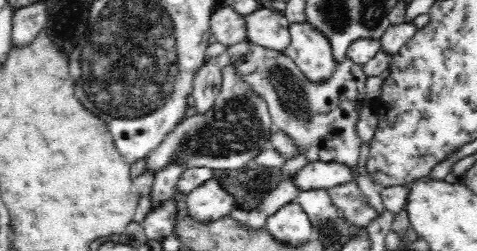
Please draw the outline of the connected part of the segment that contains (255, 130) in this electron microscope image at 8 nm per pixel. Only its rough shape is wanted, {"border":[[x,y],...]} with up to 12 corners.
{"border":[[222,68],[207,112],[147,155],[147,173],[243,170],[269,147],[267,103]]}

